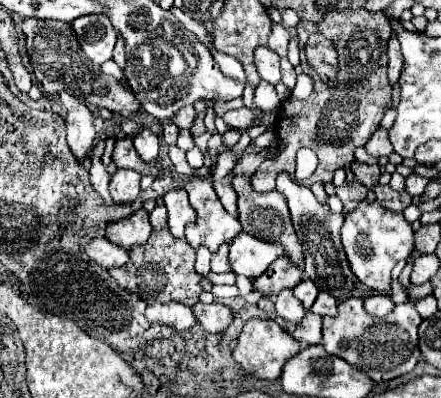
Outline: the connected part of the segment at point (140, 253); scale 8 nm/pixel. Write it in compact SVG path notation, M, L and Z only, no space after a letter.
M164 205L157 206L149 214L149 221L153 227L151 237L145 245L133 247L129 251L129 263L111 269L111 277L129 293L143 299L147 305L153 303L169 303L179 301L187 307L193 307L199 301L199 295L203 293L201 287L201 275L195 271L195 249L187 245L185 239L175 239L170 234L167 225L167 209Z

